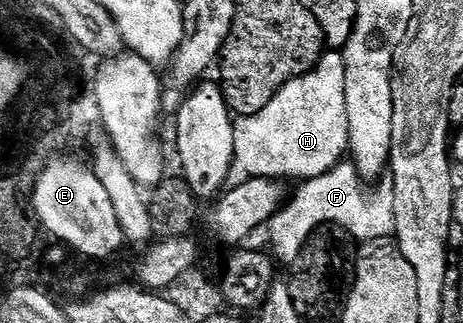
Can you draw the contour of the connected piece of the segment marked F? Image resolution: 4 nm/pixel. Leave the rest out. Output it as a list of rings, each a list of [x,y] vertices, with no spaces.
[[[341,162],[328,173],[307,179],[301,186],[303,187],[295,196],[293,193],[289,202],[266,226],[272,246],[271,253],[280,264],[282,262],[284,266],[293,265],[303,250],[303,244],[313,237],[318,226],[342,226],[359,244],[386,240],[393,235],[394,192],[389,181],[379,181],[378,190],[372,191],[369,198],[362,187],[365,186],[363,179],[360,178],[354,164]]]

